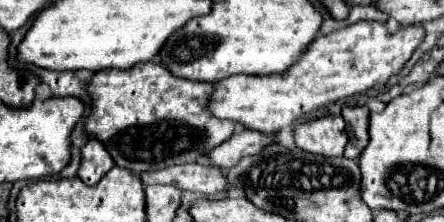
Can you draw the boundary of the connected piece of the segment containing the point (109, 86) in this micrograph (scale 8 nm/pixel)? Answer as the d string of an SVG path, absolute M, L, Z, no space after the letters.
M143 62L129 70L111 68L97 72L87 90L93 98L93 112L85 120L85 132L101 140L113 156L115 164L131 170L135 176L175 164L207 164L207 152L223 144L235 132L233 120L219 120L207 108L207 98L213 94L215 82L197 82L173 76L161 62Z

